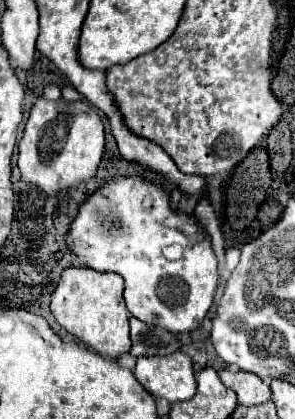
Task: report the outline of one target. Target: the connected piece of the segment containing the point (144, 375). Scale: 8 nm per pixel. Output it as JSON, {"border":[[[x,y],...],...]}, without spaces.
{"border":[[[181,351],[173,355],[139,357],[133,373],[153,397],[163,397],[171,403],[187,401],[197,393],[193,361]]]}

